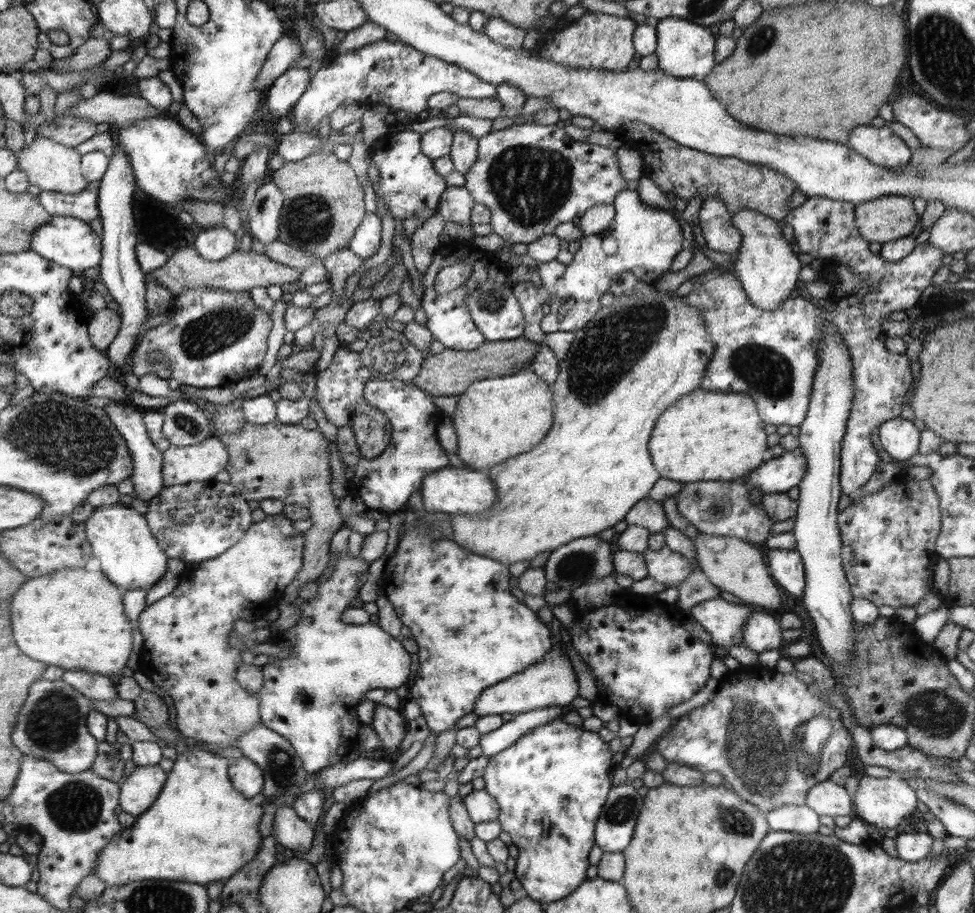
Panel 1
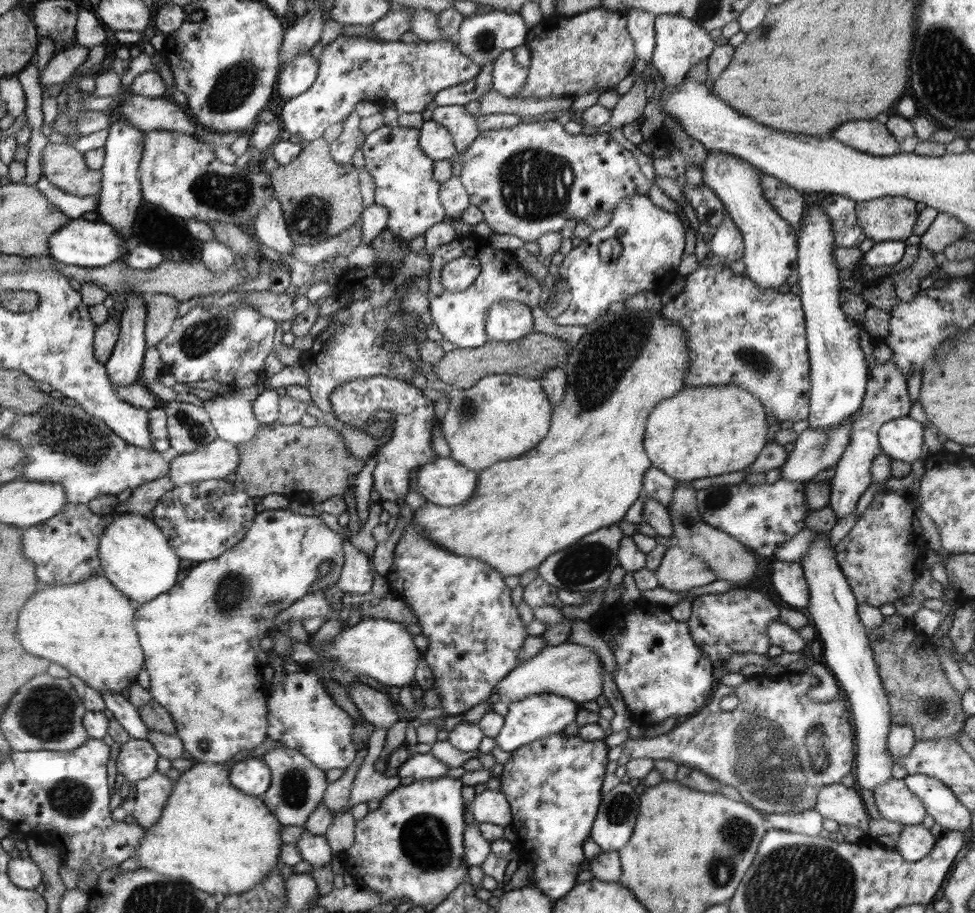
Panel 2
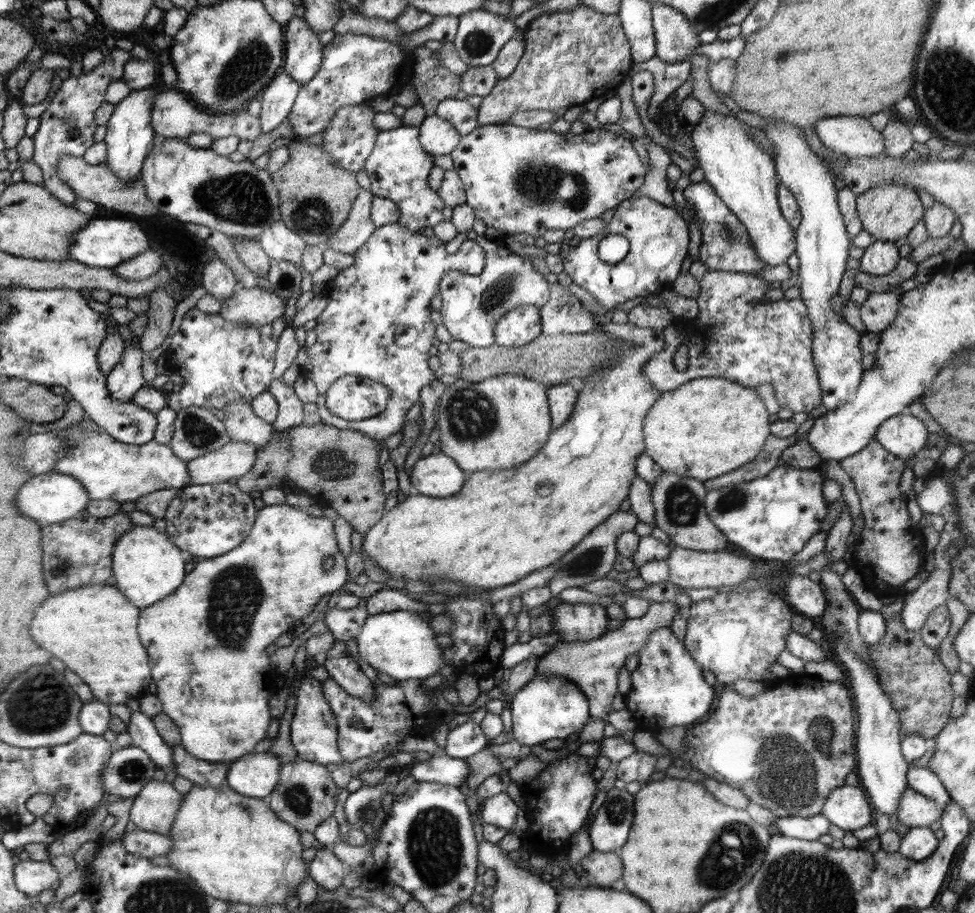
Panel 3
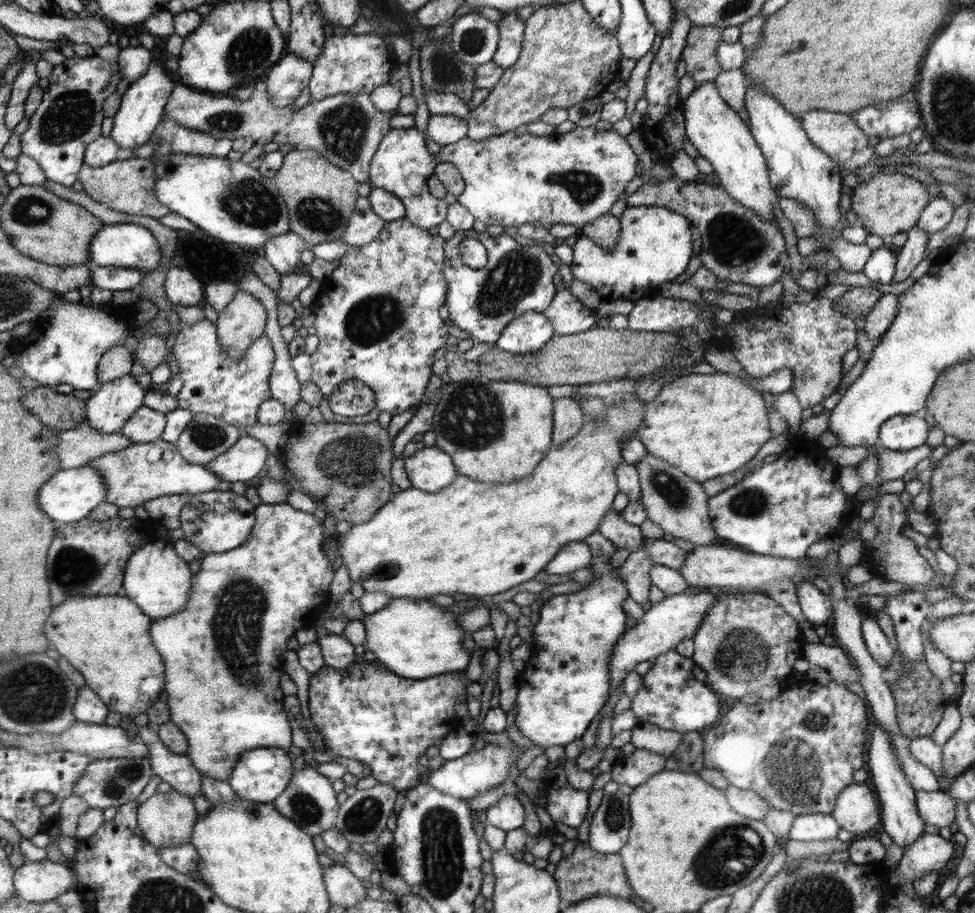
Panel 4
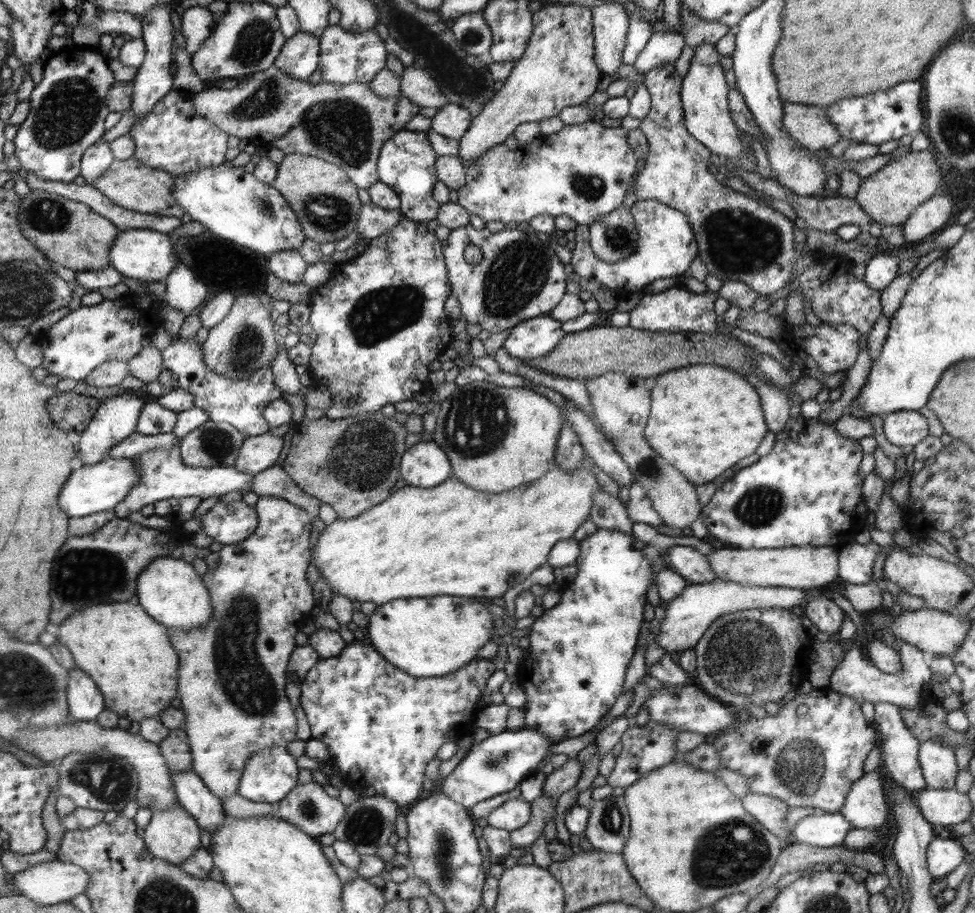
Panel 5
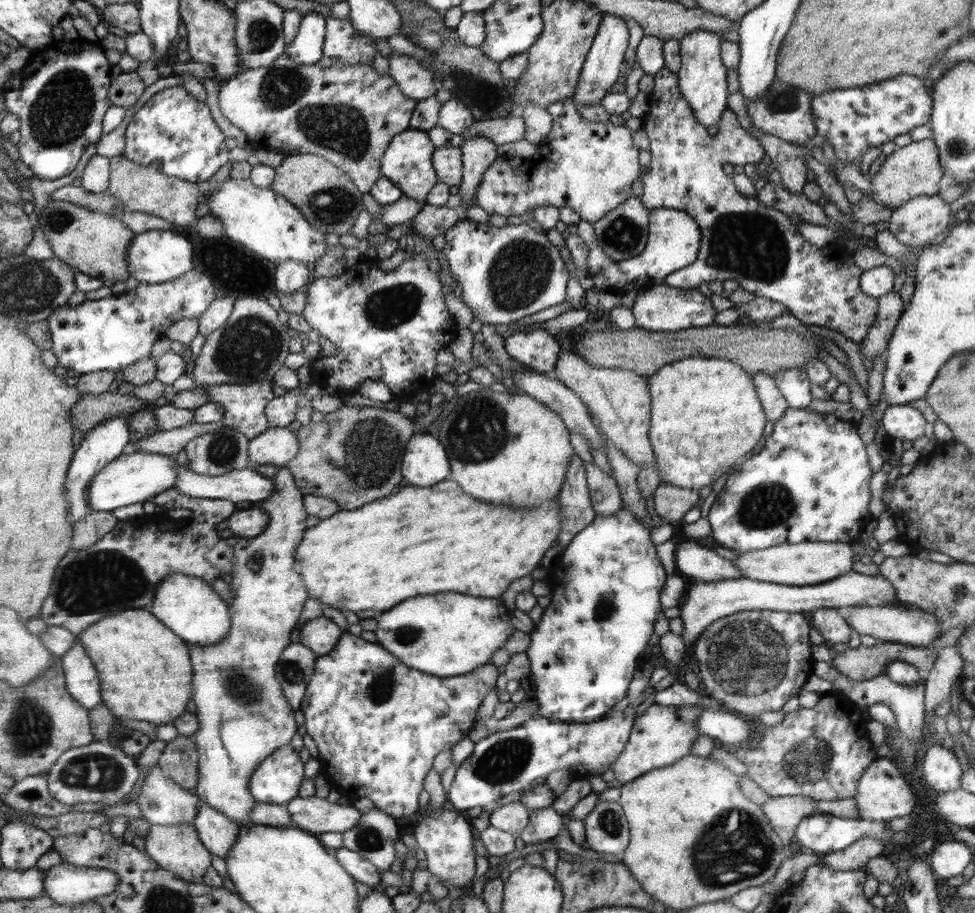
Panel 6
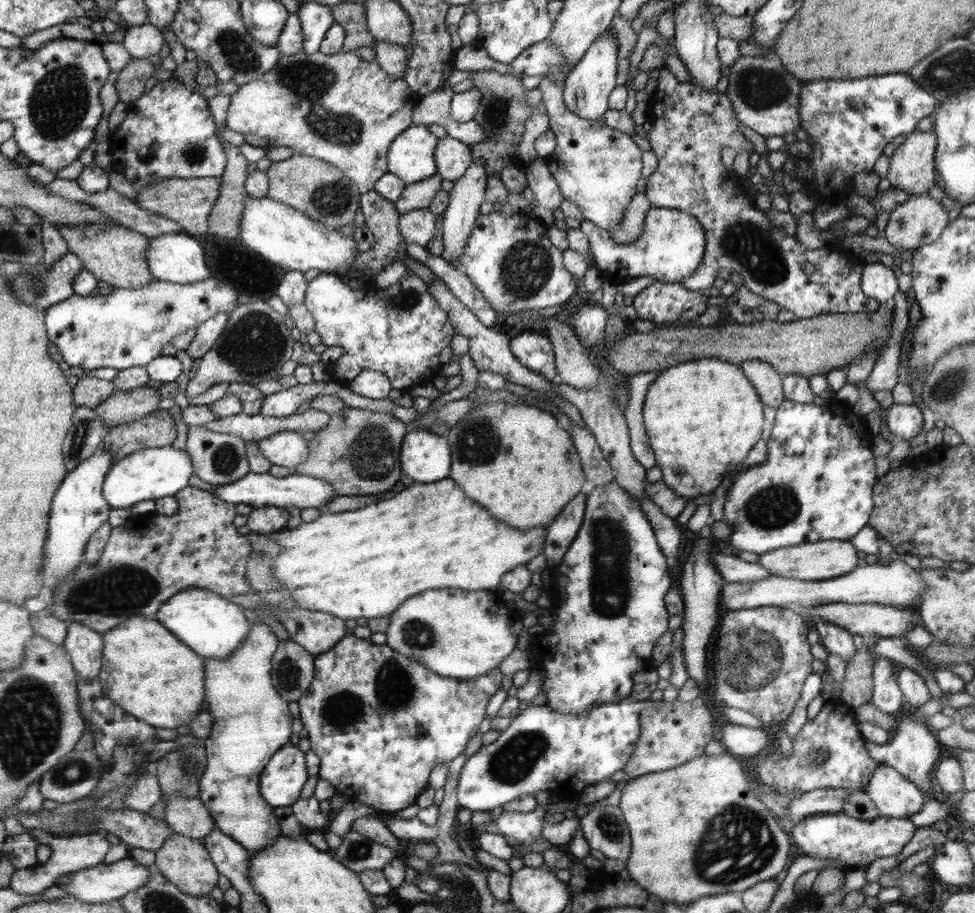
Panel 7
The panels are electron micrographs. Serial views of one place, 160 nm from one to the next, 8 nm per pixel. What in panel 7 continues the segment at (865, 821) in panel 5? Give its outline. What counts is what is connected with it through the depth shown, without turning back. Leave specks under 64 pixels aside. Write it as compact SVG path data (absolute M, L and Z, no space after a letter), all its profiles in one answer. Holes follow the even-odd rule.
M877 764L868 785L863 790L877 806L882 816L909 819L922 810L927 800L916 785L897 770Z

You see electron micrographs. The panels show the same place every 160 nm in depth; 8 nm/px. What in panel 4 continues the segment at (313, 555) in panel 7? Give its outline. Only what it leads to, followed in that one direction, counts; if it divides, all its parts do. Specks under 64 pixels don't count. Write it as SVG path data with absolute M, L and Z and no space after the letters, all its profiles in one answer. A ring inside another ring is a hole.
M625 392L617 394L613 398L608 398L605 400L605 403L607 404L607 412L605 412L603 418L592 420L589 416L586 416L584 426L576 436L560 444L552 443L552 452L547 452L548 460L544 460L544 464L540 464L540 468L535 468L536 472L532 471L532 476L527 476L524 480L516 482L516 484L508 484L502 490L500 490L500 484L480 482L464 475L457 476L450 486L438 492L426 492L414 487L398 490L395 498L390 503L384 504L372 520L368 523L352 525L348 534L337 536L336 542L339 544L337 550L340 552L343 565L348 569L350 580L353 584L360 584L366 593L383 592L391 596L392 599L426 599L428 596L434 596L434 594L456 594L456 592L458 594L472 594L472 596L490 598L494 594L506 592L506 590L510 590L513 586L533 579L540 571L544 570L545 566L566 543L582 542L588 535L597 530L602 518L608 512L612 512L614 497L620 491L617 487L615 470L620 463L624 462L620 444L626 433L637 434L637 428L640 426L645 413L646 402L634 397L632 393Z

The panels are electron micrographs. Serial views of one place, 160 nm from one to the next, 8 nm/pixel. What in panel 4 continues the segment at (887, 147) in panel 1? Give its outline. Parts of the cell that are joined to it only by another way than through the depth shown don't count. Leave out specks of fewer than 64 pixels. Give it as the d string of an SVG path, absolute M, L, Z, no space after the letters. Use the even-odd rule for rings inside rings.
M814 110L814 112L806 112L800 120L800 124L808 138L819 148L825 152L841 169L847 172L855 172L857 168L863 167L873 160L877 154L873 147L868 145L868 137L859 127L857 122L846 116L846 114L838 114L838 112L826 112L826 110Z

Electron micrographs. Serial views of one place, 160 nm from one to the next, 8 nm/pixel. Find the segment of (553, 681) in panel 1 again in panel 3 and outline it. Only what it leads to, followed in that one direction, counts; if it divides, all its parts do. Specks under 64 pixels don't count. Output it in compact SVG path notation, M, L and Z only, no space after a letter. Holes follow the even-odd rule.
M674 601L665 602L651 602L648 611L640 618L627 618L622 621L620 629L616 629L612 632L604 633L600 638L596 640L589 640L588 642L579 642L578 644L562 644L561 642L542 656L537 663L537 675L556 675L560 678L564 677L566 680L571 680L574 684L578 685L578 688L583 689L583 693L588 697L590 701L590 716L592 718L598 718L598 720L606 720L608 714L613 711L612 702L614 702L614 696L618 694L617 678L618 672L622 668L627 667L628 658L630 655L639 654L646 643L649 636L658 630L661 626L670 627L676 613L681 610Z

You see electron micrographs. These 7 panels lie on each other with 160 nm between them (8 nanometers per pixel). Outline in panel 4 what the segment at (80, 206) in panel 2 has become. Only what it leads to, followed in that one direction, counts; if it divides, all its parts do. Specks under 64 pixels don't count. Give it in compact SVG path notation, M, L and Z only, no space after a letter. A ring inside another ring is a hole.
M75 54L53 68L42 102L30 117L28 128L20 135L21 153L39 162L47 180L67 187L79 180L87 147L101 135L101 124L106 117L103 102L117 90L122 79L116 63L96 56L79 57Z

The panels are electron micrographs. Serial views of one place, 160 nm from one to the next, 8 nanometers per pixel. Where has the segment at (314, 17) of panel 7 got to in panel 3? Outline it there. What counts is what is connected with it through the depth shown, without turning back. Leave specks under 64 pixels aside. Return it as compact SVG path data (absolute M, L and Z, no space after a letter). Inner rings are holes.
M280 72L263 91L259 117L263 132L274 130L283 120L289 118L301 84L286 72Z

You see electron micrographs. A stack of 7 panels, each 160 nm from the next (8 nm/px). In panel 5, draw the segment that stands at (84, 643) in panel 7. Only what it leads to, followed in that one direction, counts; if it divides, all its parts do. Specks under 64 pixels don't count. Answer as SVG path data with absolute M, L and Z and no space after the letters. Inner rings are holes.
M76 666L70 671L67 703L77 721L92 721L107 708L103 694L88 673Z

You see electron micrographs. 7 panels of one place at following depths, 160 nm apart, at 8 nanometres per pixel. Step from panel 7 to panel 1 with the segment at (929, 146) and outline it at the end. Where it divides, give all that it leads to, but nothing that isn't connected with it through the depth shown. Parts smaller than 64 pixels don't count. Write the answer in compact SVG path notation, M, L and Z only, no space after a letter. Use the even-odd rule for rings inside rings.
M881 196L876 200L855 205L858 232L870 244L884 245L912 236L919 222L909 196Z

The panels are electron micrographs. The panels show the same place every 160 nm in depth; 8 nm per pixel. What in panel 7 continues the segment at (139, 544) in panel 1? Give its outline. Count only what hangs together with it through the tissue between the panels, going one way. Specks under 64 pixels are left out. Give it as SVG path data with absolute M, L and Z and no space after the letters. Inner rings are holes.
M189 588L175 594L159 608L156 619L205 660L231 658L251 634L252 625L239 604L203 588Z

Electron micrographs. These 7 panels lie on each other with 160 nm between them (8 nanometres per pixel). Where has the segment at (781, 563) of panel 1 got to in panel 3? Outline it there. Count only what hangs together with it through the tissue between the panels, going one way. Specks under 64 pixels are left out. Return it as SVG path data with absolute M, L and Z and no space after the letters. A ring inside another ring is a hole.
M793 574L787 580L786 602L792 606L795 613L821 618L827 607L827 600L820 584L809 577Z

